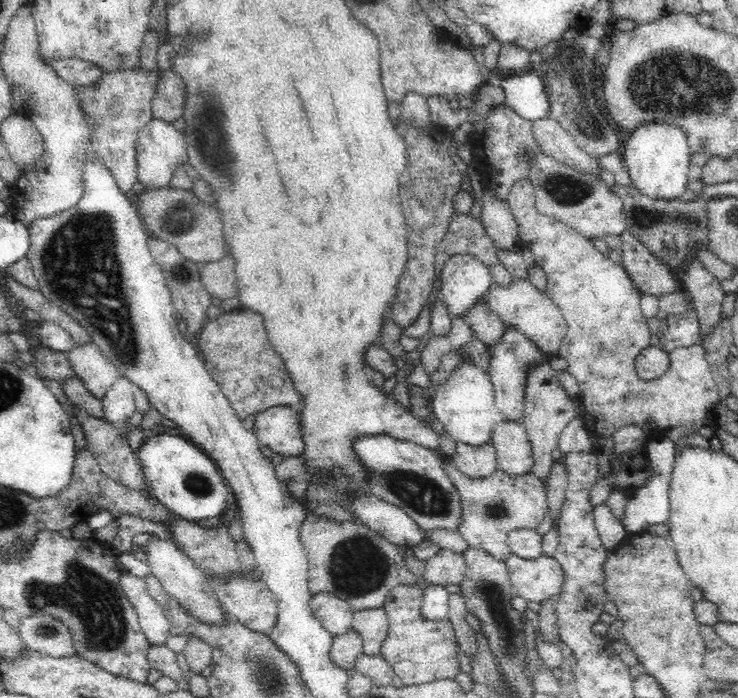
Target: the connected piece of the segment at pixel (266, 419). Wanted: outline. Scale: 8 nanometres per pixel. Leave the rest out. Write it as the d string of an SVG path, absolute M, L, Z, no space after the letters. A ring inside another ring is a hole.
M276 406L260 412L256 416L254 434L258 442L270 448L274 454L302 456L306 452L306 442L302 438L302 416L298 408Z

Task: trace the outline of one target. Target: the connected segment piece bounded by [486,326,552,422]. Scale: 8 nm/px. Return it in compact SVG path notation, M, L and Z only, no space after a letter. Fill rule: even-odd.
M506 326L500 340L494 344L486 344L488 348L488 374L496 390L496 408L506 416L508 422L518 422L524 416L526 408L526 382L532 368L550 362L552 358L540 350L528 336L524 336L514 326Z

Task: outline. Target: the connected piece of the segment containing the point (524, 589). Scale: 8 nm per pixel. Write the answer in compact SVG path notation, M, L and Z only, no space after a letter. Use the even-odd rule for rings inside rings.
M510 554L506 558L506 568L516 596L524 598L528 604L542 604L548 598L558 598L564 584L562 566L548 556L538 556L536 560L524 560Z

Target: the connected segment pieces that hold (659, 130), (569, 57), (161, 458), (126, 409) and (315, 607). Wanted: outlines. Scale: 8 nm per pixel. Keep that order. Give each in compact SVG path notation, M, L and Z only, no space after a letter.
M644 124L632 132L624 152L624 168L630 174L632 188L652 200L680 200L688 192L690 172L690 148L686 134L668 124Z
M586 30L578 32L574 40L556 40L548 46L544 46L542 62L532 66L532 72L540 76L548 100L550 100L550 116L554 118L570 136L574 136L574 142L588 152L594 158L602 158L608 154L614 154L618 150L618 144L622 142L620 134L612 130L612 126L606 122L606 118L600 114L596 102L594 102L594 86L592 86L592 70L594 70L594 56L600 50L602 40L588 36Z
M162 434L158 438L150 438L144 442L138 456L144 466L146 484L152 488L156 500L172 514L198 524L198 520L220 518L230 510L232 492L216 462L210 460L184 436Z
M118 378L116 384L112 384L112 388L102 398L104 420L116 426L122 426L128 418L132 418L136 412L134 392L136 392L136 386L130 380Z
M320 592L320 594L314 594L314 598L312 598L312 614L336 638L336 636L342 636L348 630L352 630L356 612L350 608L350 604L346 600L338 598L336 594Z

